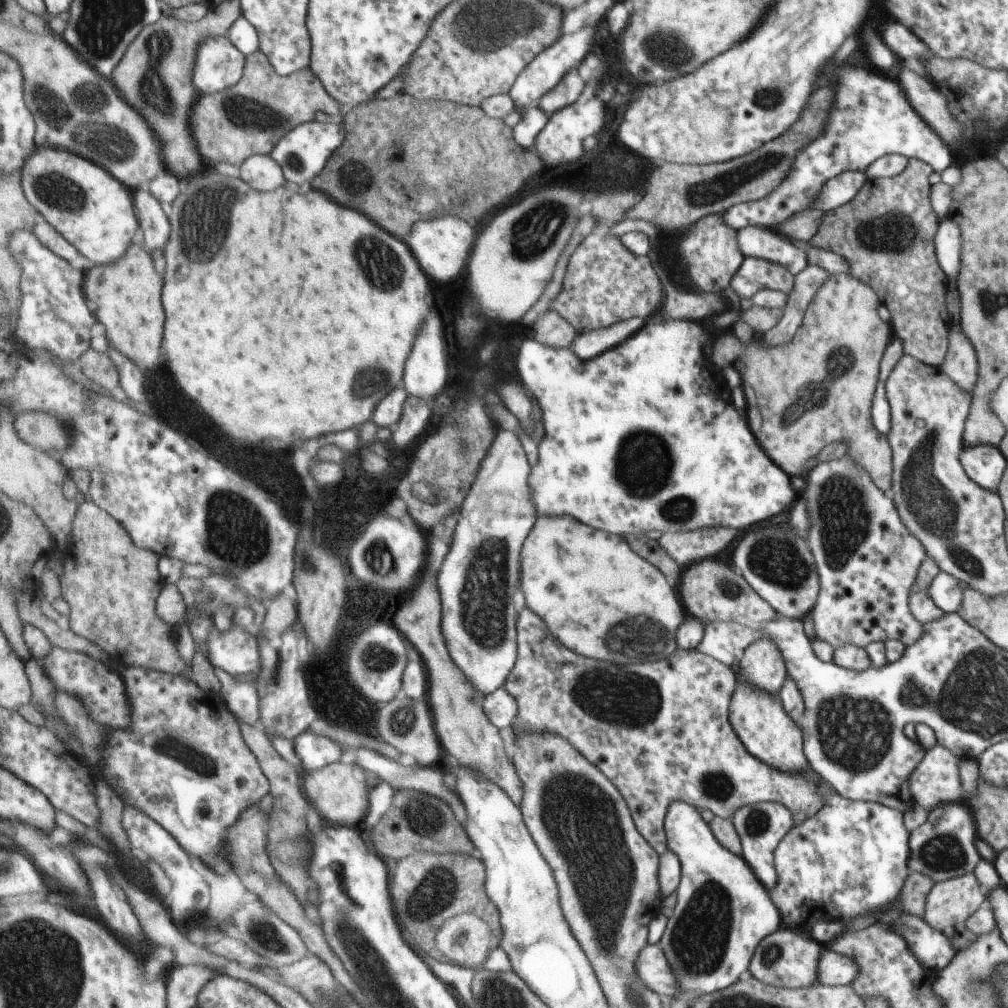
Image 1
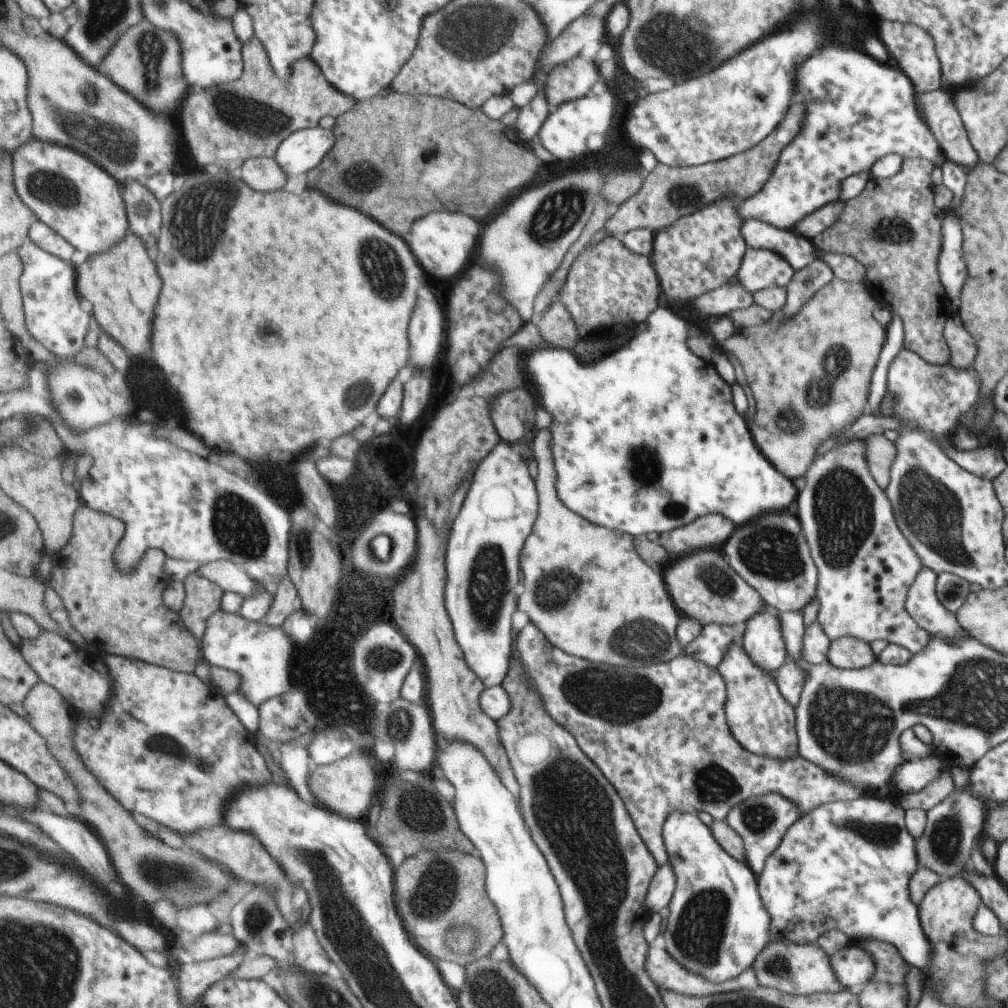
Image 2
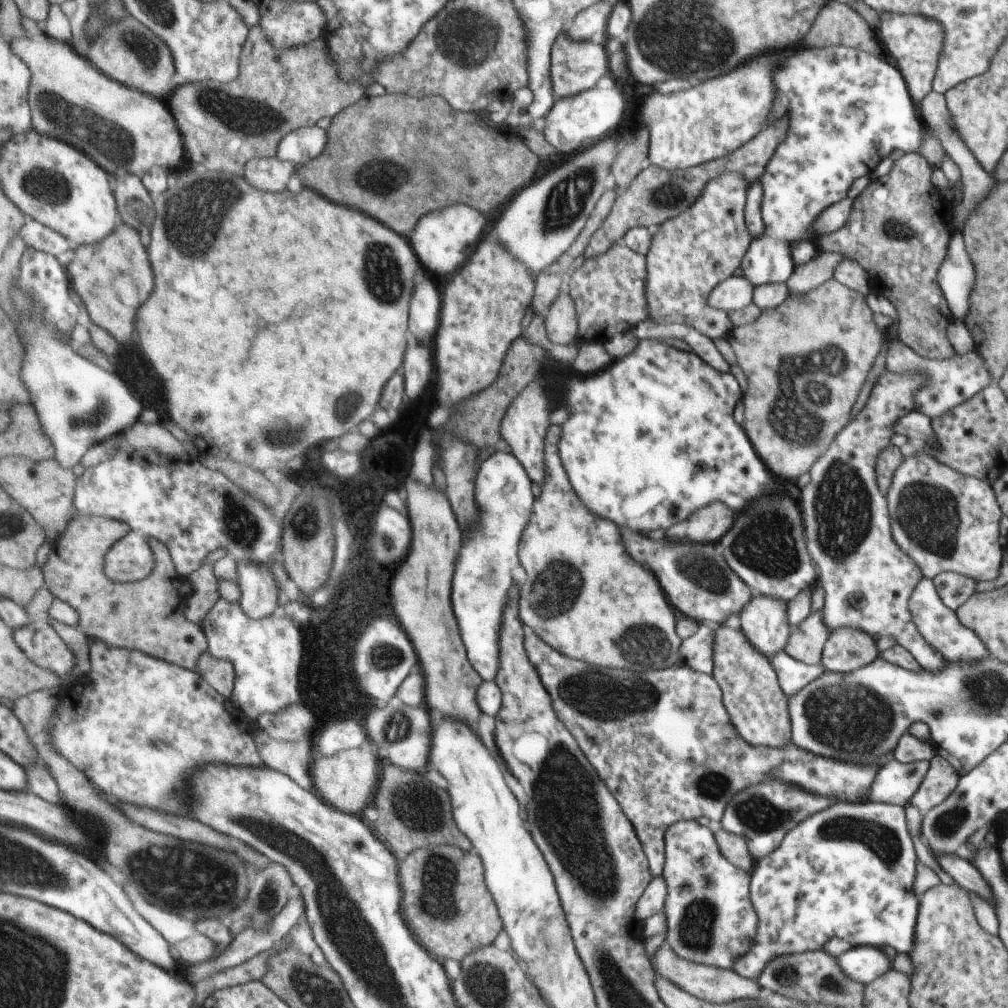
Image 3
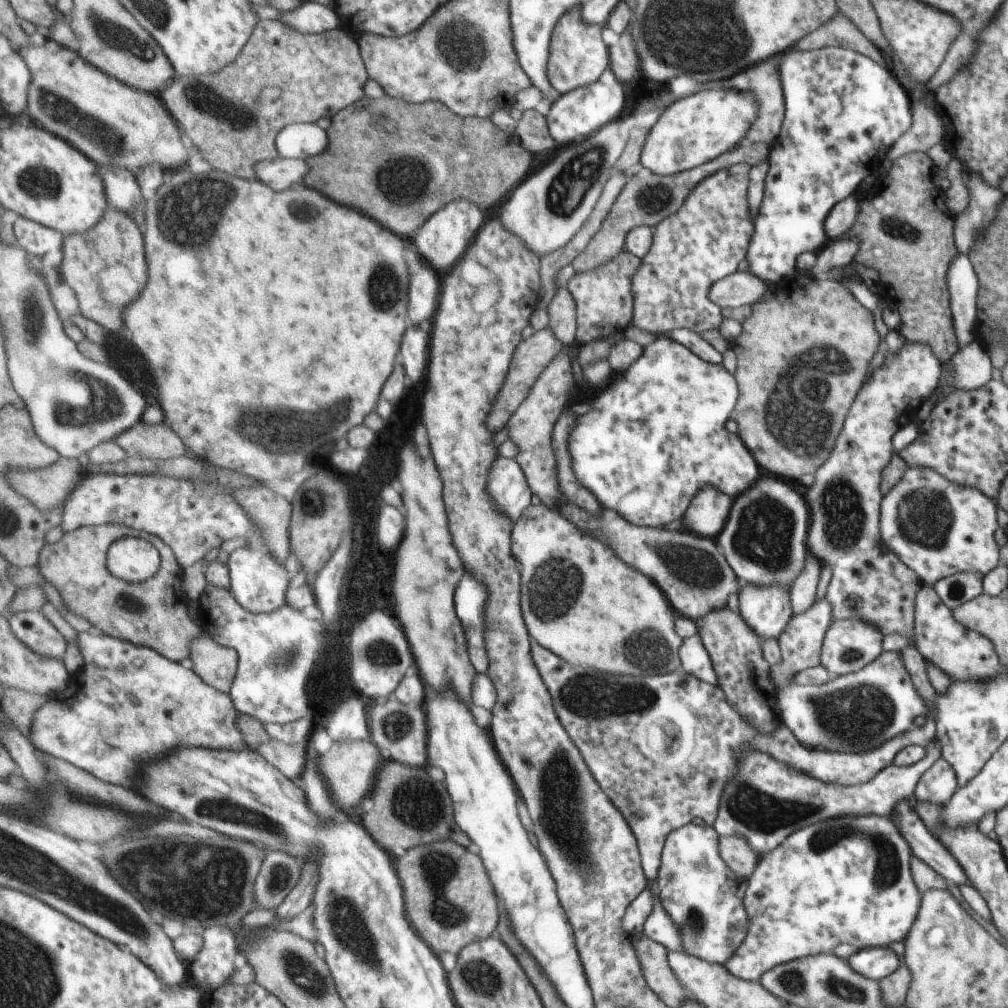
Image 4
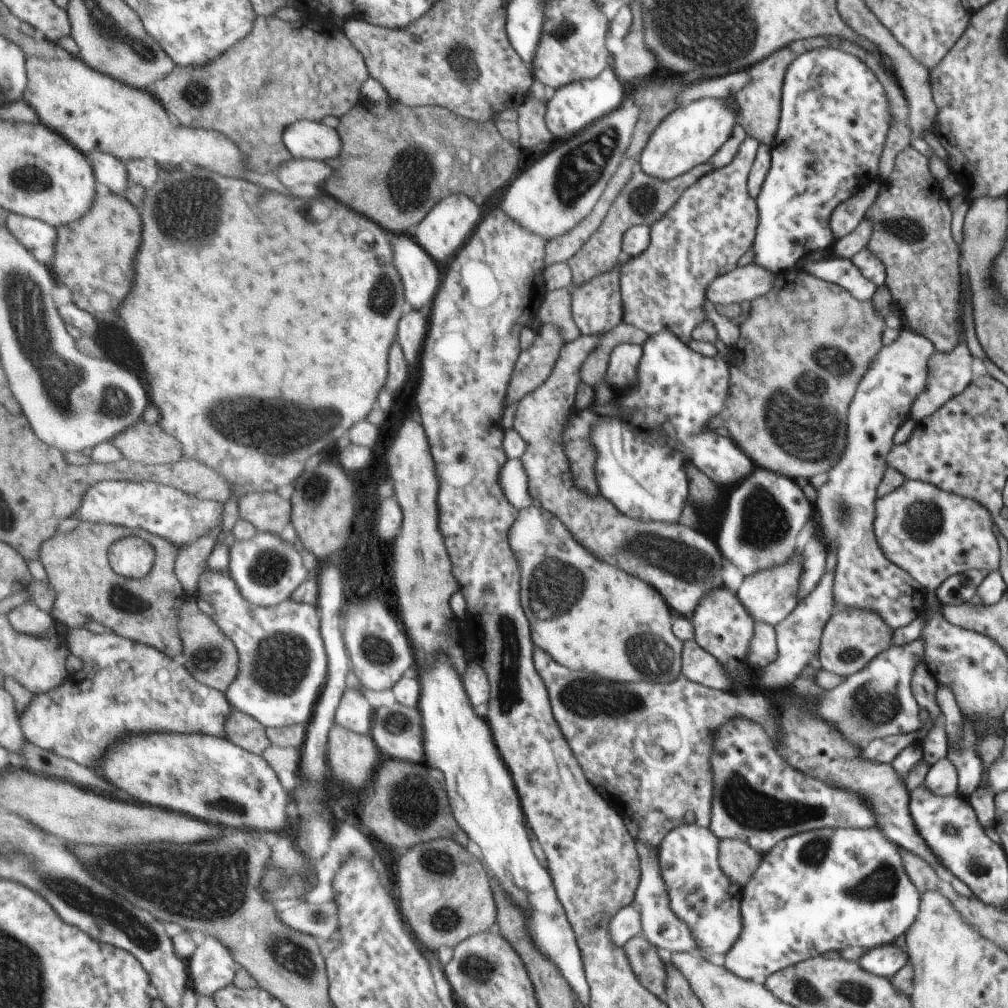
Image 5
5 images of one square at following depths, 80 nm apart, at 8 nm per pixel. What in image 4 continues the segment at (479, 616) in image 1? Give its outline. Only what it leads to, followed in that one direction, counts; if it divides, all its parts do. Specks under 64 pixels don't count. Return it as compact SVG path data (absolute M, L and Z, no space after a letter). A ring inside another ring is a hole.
M500 457L493 463L488 493L498 509L512 518L514 524L530 508L533 491L517 458ZM469 572L464 573L455 593L455 608L465 626L470 659L479 673L487 673L490 668L490 658L486 651L486 630L483 624L485 604L490 601L490 588L485 590L482 581L473 580Z

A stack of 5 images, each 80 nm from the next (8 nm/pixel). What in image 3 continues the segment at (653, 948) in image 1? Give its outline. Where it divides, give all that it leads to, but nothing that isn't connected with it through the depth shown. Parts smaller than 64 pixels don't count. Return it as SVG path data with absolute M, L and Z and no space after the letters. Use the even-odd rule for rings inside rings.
M665 941L649 959L655 975L665 977L687 994L708 1003L745 1001L746 999L757 999L759 994L762 994L762 988L758 985L757 980L741 978L731 969L720 969L719 967L693 962L691 959L684 959L675 954L675 951Z

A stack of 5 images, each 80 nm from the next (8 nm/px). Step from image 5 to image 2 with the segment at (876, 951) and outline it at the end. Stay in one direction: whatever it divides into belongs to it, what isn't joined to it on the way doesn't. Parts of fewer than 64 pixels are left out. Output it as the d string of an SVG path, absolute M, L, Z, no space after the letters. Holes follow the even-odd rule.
M848 945L830 956L838 981L851 990L860 989L874 976L874 959L861 947Z

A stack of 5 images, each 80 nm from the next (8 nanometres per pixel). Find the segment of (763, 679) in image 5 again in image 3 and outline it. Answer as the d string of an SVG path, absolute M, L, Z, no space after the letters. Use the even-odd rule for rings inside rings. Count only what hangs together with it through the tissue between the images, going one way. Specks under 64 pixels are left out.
M823 610L810 612L799 624L791 628L782 648L787 656L806 665L820 663L823 643L829 633L822 621L823 614Z

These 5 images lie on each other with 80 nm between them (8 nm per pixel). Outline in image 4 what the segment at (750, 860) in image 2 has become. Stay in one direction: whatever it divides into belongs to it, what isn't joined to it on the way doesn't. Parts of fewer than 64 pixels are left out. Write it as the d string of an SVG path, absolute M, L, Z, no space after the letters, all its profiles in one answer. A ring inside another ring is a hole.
M934 743L925 747L919 762L908 767L896 767L891 764L881 769L870 781L862 785L839 786L824 783L792 766L773 758L770 754L746 750L742 754L742 765L722 790L716 820L712 825L719 837L737 835L743 837L761 856L777 848L791 833L803 827L827 819L843 816L851 818L878 815L884 817L891 812L893 805L909 798L914 792L917 779L930 767L941 751Z

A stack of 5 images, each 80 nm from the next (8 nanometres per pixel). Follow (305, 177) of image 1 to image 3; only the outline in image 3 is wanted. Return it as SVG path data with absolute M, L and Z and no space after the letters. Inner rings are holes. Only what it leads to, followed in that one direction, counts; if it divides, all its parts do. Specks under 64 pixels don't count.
M319 126L301 127L290 131L278 144L278 157L294 162L296 166L304 165L318 157L327 146L327 132Z

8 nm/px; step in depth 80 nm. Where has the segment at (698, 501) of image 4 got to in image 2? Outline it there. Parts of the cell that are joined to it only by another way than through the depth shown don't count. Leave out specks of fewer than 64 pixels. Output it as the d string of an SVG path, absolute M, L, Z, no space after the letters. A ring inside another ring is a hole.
M707 514L707 518L699 518L699 522L689 522L687 526L660 534L657 542L665 548L669 557L679 558L699 549L719 550L733 532L730 520L721 514Z

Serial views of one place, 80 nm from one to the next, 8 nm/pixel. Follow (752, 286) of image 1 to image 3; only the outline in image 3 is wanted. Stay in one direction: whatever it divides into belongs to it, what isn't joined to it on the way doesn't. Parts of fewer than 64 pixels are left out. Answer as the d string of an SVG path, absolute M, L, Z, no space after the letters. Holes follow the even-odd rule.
M843 46L819 50L803 48L797 54L780 58L777 68L770 74L776 90L786 103L787 130L759 178L762 185L760 217L764 229L762 235L750 241L741 264L743 276L754 288L767 283L787 282L795 265L791 256L792 245L802 241L814 243L817 238L812 227L815 220L823 210L845 198L854 182L873 170L875 164L879 165L883 156L891 151L915 153L922 137L923 125L901 72L891 68L887 62L859 50Z

